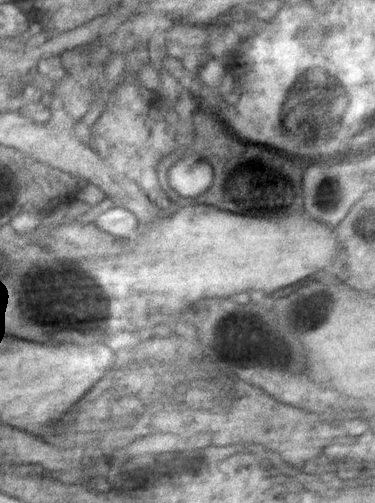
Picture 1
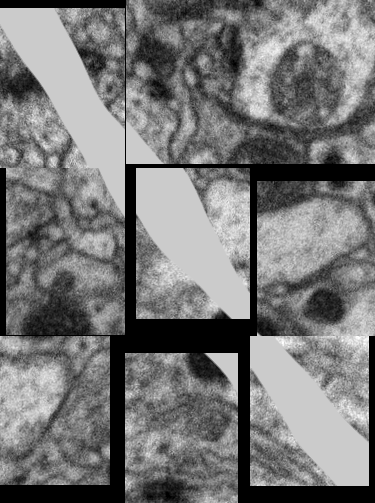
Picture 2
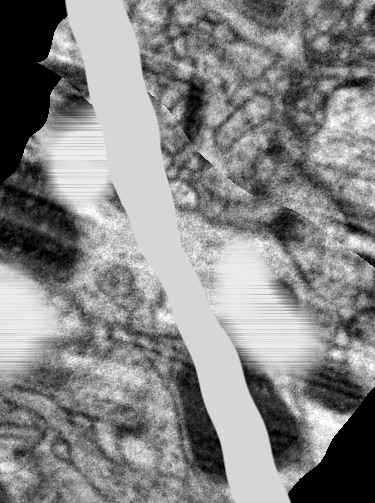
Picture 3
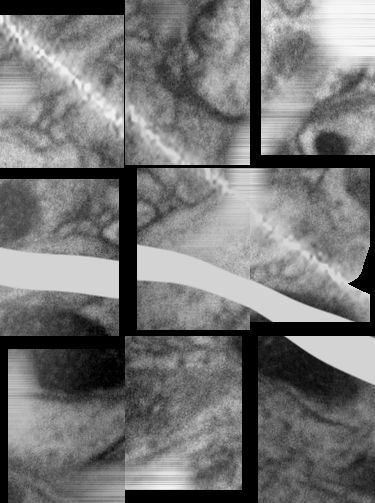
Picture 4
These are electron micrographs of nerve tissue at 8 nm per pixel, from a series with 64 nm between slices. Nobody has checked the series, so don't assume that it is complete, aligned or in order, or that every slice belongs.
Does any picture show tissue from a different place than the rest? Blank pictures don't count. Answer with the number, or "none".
none

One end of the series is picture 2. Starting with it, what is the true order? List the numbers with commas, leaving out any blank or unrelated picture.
2, 1, 4, 3

